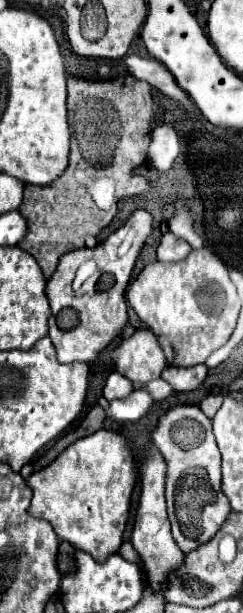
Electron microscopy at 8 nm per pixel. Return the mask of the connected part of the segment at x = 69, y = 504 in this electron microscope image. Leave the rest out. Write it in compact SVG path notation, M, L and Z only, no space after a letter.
M100 429L94 435L78 439L48 467L32 473L28 485L34 491L28 513L48 521L60 540L68 541L74 549L90 553L96 561L104 561L120 549L130 497L136 485L132 449L120 433Z

